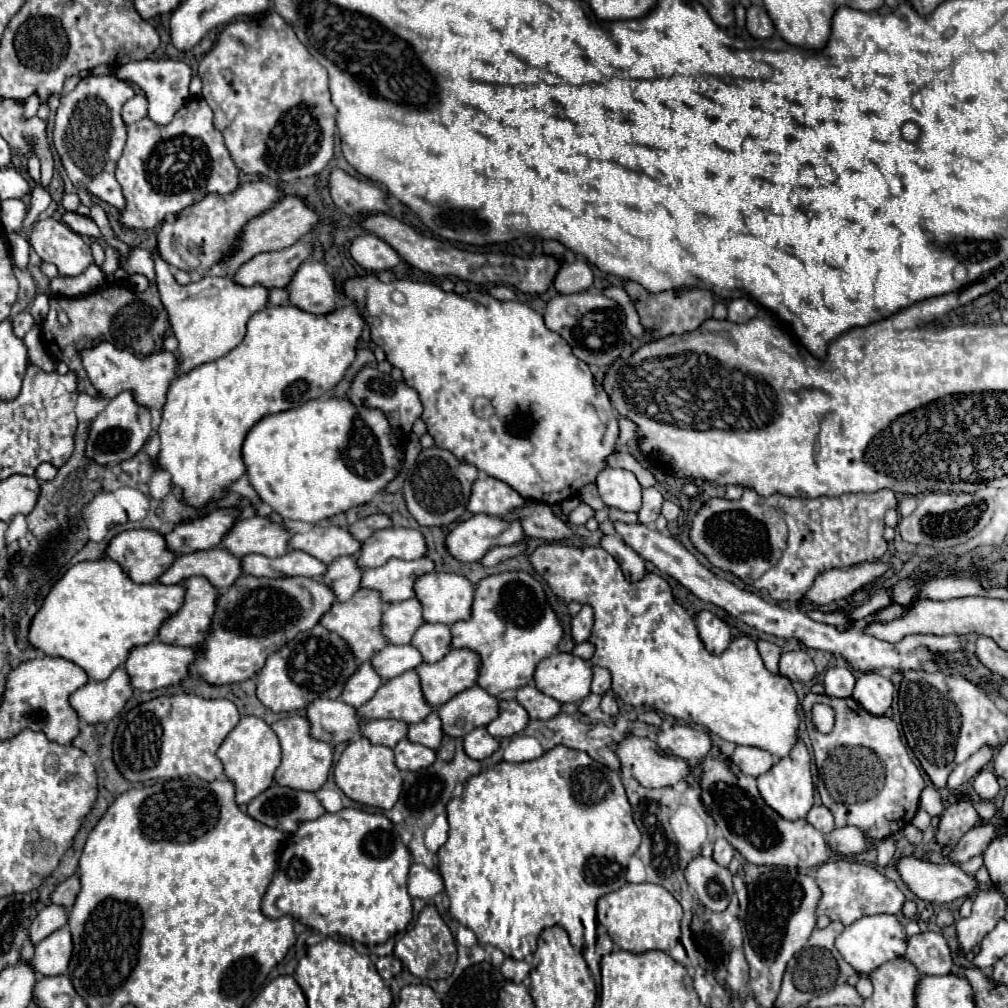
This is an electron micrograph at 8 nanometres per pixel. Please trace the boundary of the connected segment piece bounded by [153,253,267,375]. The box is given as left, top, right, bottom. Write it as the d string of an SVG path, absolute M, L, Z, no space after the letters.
M153 253L155 273L157 273L157 289L161 293L161 301L167 309L171 333L177 337L177 375L187 373L203 363L215 361L235 349L245 337L245 325L255 311L261 311L267 305L267 289L261 285L241 287L235 285L229 277L207 275L197 283L179 285L173 279L171 267Z

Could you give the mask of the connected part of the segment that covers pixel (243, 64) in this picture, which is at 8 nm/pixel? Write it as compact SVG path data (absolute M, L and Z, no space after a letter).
M265 13L255 21L229 23L213 49L199 63L203 99L213 111L213 125L223 133L227 151L247 175L259 175L271 183L311 177L323 171L333 157L333 133L337 109L331 103L329 77L325 67L313 59L307 47L295 37L293 29L275 13Z

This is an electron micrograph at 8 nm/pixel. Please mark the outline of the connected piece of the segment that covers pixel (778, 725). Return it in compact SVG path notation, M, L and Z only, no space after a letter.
M543 543L529 553L531 567L545 579L551 591L561 601L577 601L591 605L595 611L595 623L589 643L595 645L591 663L607 667L611 671L611 689L627 705L647 705L655 711L683 719L685 723L697 723L717 733L721 739L735 745L751 745L769 751L775 757L785 757L797 741L797 695L791 681L783 675L771 675L755 647L751 637L737 637L721 653L707 653L703 647L693 617L679 605L671 593L671 585L657 573L645 573L637 583L627 581L623 569L601 547L573 547L567 543Z

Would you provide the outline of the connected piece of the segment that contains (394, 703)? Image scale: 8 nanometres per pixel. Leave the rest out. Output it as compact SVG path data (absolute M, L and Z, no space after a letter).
M415 671L387 679L377 693L357 709L361 719L399 719L405 723L417 723L429 713L431 707L423 699Z

